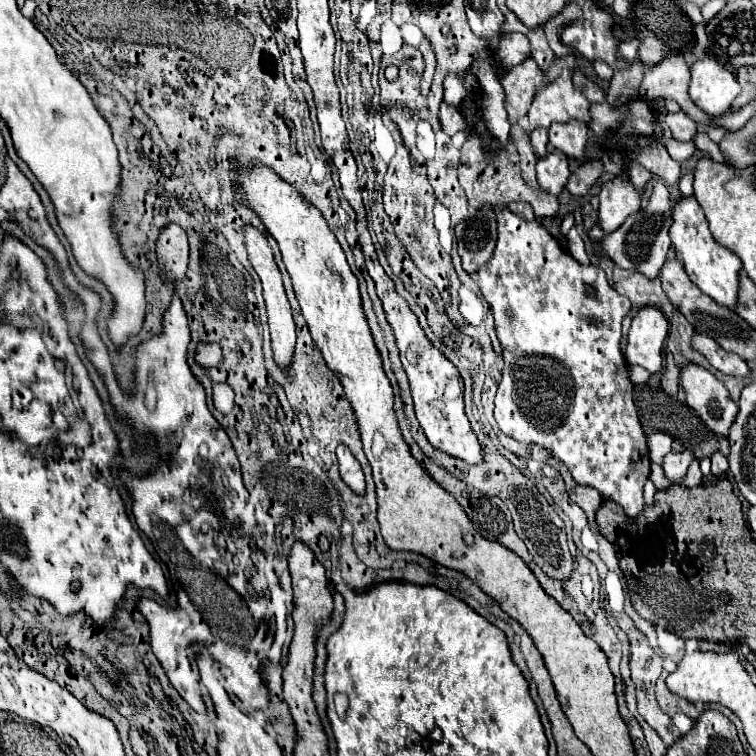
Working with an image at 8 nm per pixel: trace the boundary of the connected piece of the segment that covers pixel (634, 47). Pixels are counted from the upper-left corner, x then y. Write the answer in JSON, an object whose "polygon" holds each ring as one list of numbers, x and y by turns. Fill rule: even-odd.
{"polygon":[[630,39,630,41,620,41,618,45,618,53,616,57,624,57,626,61,634,61,638,55,638,39]]}

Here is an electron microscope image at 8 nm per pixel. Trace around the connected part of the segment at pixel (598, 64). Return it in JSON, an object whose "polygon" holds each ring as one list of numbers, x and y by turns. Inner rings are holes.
{"polygon":[[594,61,594,63,592,63,592,67,594,67,596,75,598,75,602,81,610,81,610,79,612,79,612,75,614,75,612,67,610,67,608,63,604,63,604,61]]}

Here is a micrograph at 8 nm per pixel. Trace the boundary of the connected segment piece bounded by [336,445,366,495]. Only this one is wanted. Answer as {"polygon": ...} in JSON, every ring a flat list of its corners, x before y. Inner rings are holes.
{"polygon":[[340,445,336,449,338,461,340,461,340,477,342,481,356,493,356,495,364,495,366,491,366,483,364,483,364,473,360,463,356,461,356,457,352,455,352,451,346,445]]}

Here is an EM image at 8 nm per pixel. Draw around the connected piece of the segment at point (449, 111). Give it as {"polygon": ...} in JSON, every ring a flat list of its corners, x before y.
{"polygon":[[444,101,440,105,440,123,448,135,456,135,458,131,464,131,464,127,466,127,462,113,456,107,446,105]]}

